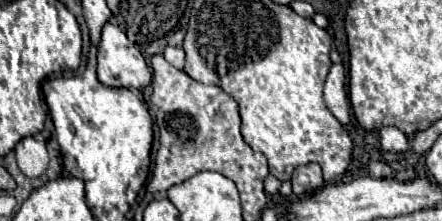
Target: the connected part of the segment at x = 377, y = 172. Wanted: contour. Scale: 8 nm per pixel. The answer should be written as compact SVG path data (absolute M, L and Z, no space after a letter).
M383 161L369 163L369 171L371 171L371 177L391 177L393 175L393 169Z

